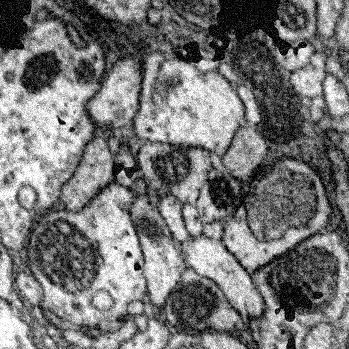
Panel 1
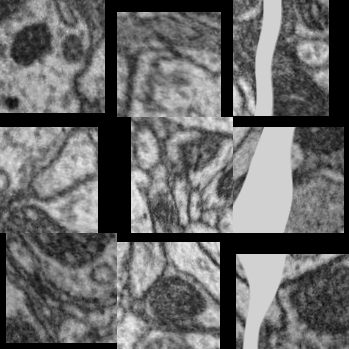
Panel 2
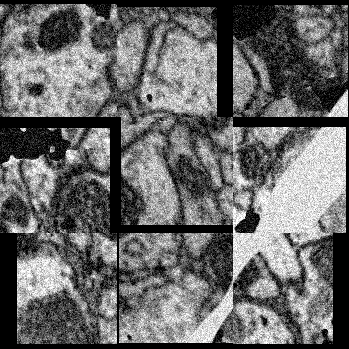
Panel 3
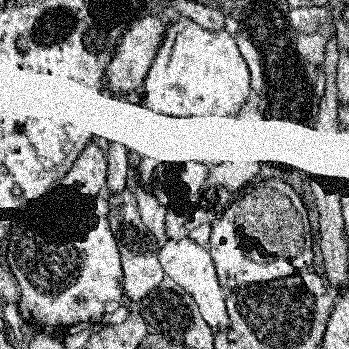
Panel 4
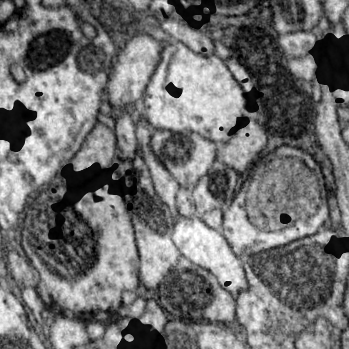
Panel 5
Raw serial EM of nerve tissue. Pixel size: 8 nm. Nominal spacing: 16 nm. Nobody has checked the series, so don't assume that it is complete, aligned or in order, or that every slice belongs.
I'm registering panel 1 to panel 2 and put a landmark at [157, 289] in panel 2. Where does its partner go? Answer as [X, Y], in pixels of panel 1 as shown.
[175, 294]

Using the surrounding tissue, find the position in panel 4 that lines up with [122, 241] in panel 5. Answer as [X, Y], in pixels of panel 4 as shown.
[106, 262]

